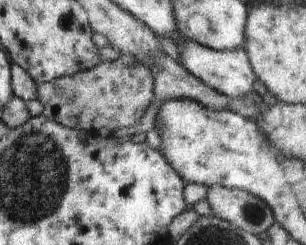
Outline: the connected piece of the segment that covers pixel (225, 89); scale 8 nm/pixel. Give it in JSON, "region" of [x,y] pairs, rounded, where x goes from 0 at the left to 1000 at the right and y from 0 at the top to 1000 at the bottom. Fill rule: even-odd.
{"region":[[[598,155],[582,204],[592,233],[592,269],[696,367],[748,400],[784,396],[814,371],[827,371],[827,339],[843,322],[827,294],[797,196],[703,204],[647,171],[631,171],[624,159]]]}

